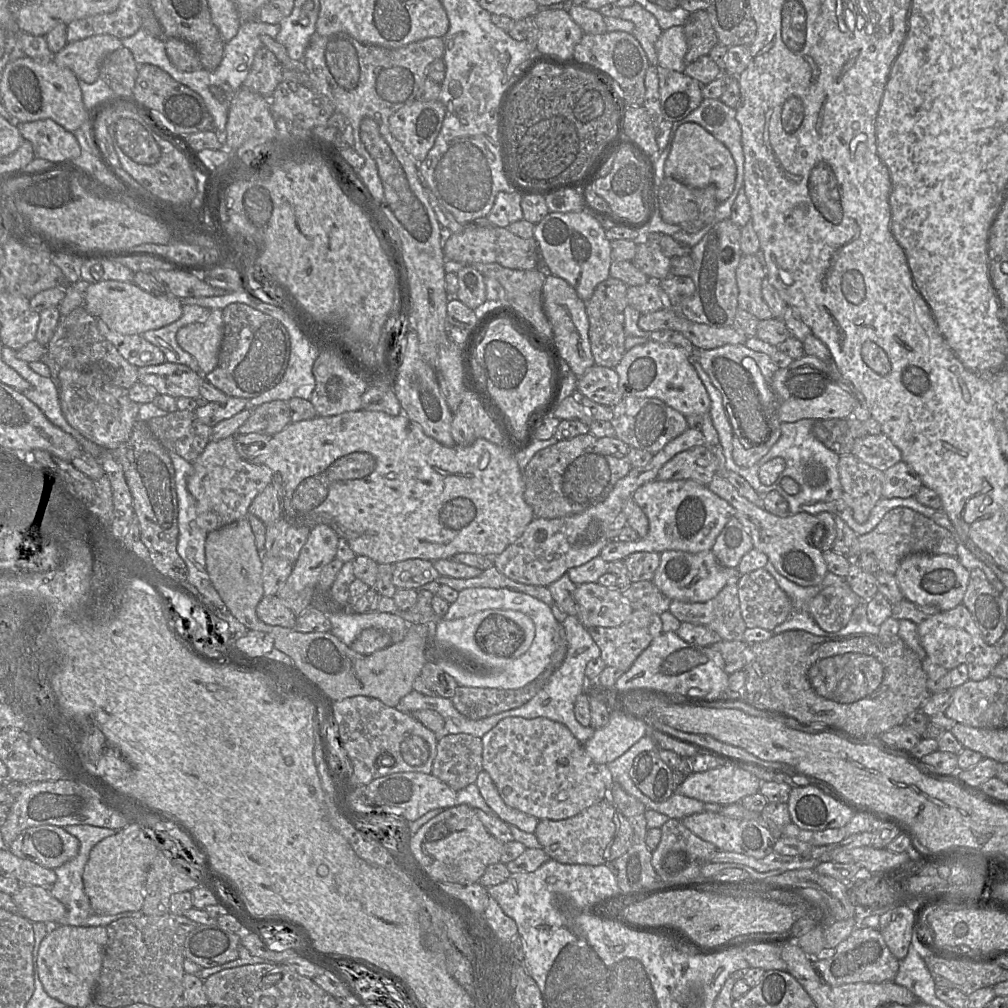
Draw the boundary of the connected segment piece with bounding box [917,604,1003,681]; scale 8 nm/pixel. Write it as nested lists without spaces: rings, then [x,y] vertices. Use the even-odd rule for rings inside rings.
[[[963,604],[930,616],[917,624],[917,630],[920,643],[932,662],[947,670],[964,663],[968,667],[969,679],[973,681],[989,677],[991,671],[1003,658],[995,645],[988,645],[984,641],[979,627]]]

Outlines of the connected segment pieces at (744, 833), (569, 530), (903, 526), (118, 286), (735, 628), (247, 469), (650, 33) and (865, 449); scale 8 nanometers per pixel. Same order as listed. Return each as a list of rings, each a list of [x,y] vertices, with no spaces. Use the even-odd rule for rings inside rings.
[[[704,811],[686,816],[682,824],[699,838],[712,843],[720,851],[741,853],[755,859],[762,859],[773,852],[775,839],[772,832],[754,820],[739,820],[720,813]]]
[[[688,428],[654,454],[649,464],[632,468],[614,485],[607,498],[588,509],[569,516],[545,519],[534,518],[523,534],[502,553],[492,557],[493,565],[508,578],[523,584],[549,586],[569,569],[585,564],[598,556],[610,542],[608,530],[615,517],[622,511],[625,502],[632,498],[637,488],[655,480],[659,470],[676,454],[705,444],[701,430]]]
[[[896,507],[888,511],[870,532],[858,535],[846,556],[853,561],[862,551],[870,551],[877,559],[880,571],[895,574],[900,562],[911,554],[946,554],[957,556],[957,540],[946,528],[932,519],[907,507]]]
[[[106,280],[91,283],[84,293],[83,308],[102,320],[111,330],[124,335],[141,335],[178,320],[183,313],[183,305],[179,299],[168,294],[154,296],[147,293],[134,282]]]
[[[728,582],[714,598],[705,602],[672,600],[669,610],[680,622],[704,626],[726,641],[743,640],[743,633],[747,629],[740,611],[737,582]]]
[[[235,436],[218,441],[210,440],[192,465],[193,473],[187,479],[187,488],[196,500],[197,524],[208,533],[246,517],[254,498],[272,483],[272,470],[268,466],[252,464],[239,455]]]
[[[638,3],[622,8],[620,18],[633,22],[633,35],[641,44],[649,64],[658,66],[656,42],[662,33],[662,29],[656,18]]]
[[[883,433],[866,434],[854,441],[851,453],[880,471],[885,471],[902,459],[900,450]]]

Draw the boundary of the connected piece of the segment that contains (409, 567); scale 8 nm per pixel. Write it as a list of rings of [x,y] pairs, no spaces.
[[[407,559],[392,565],[392,581],[398,589],[418,589],[440,576],[429,560]]]

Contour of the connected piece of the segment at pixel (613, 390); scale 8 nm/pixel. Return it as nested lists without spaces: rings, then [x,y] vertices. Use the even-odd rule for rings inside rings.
[[[594,364],[578,377],[577,392],[601,405],[614,407],[623,399],[615,369]]]

